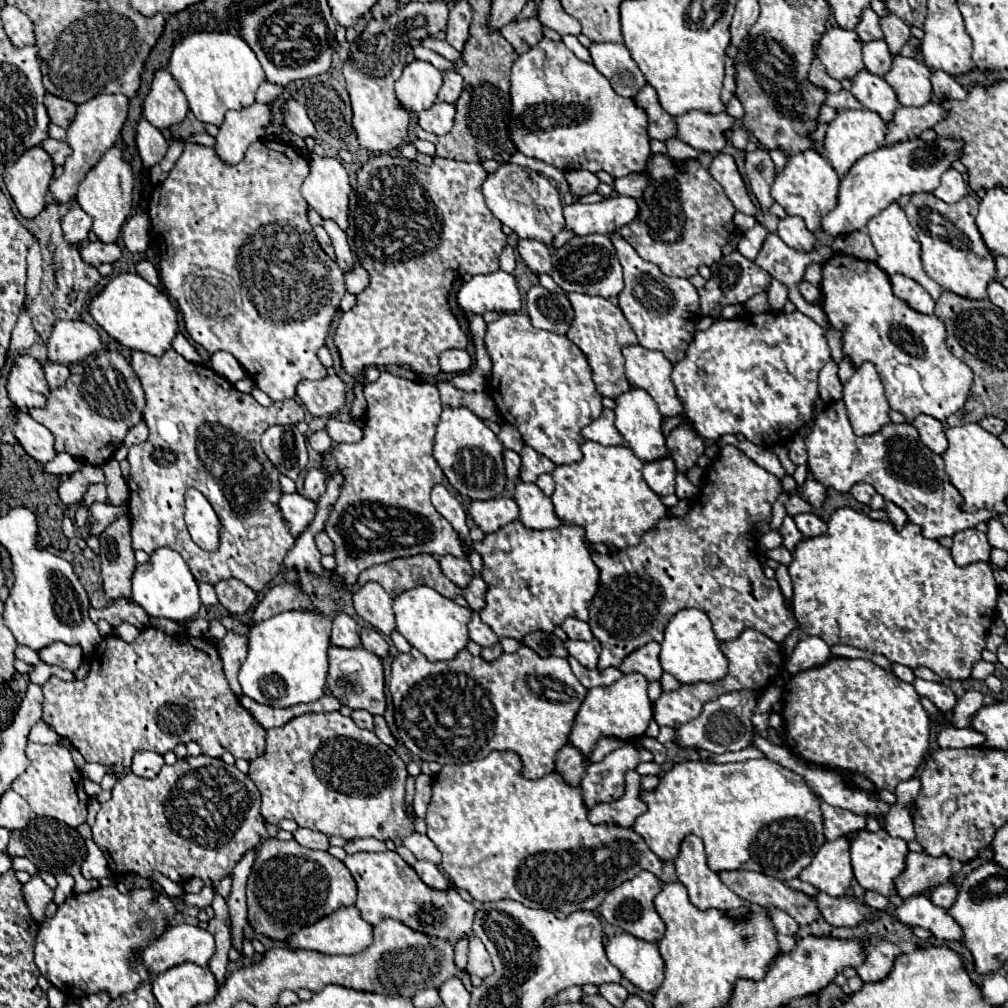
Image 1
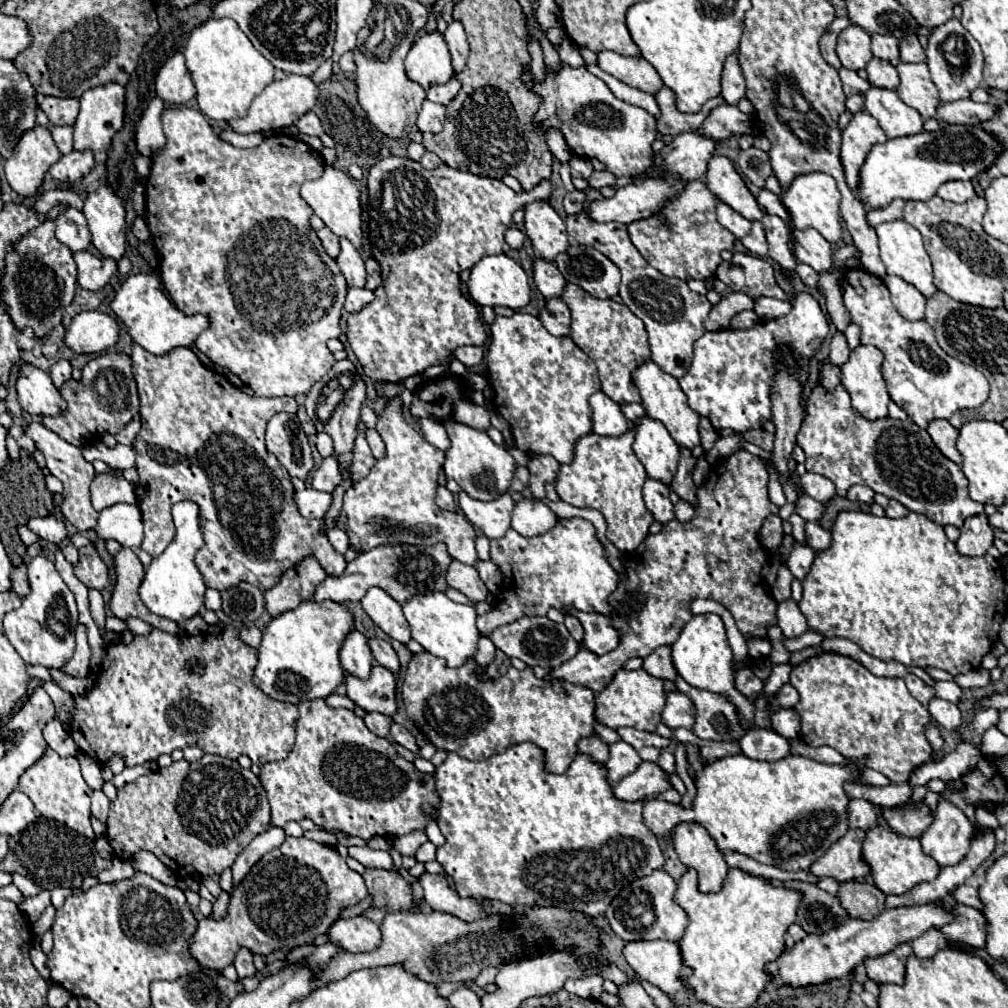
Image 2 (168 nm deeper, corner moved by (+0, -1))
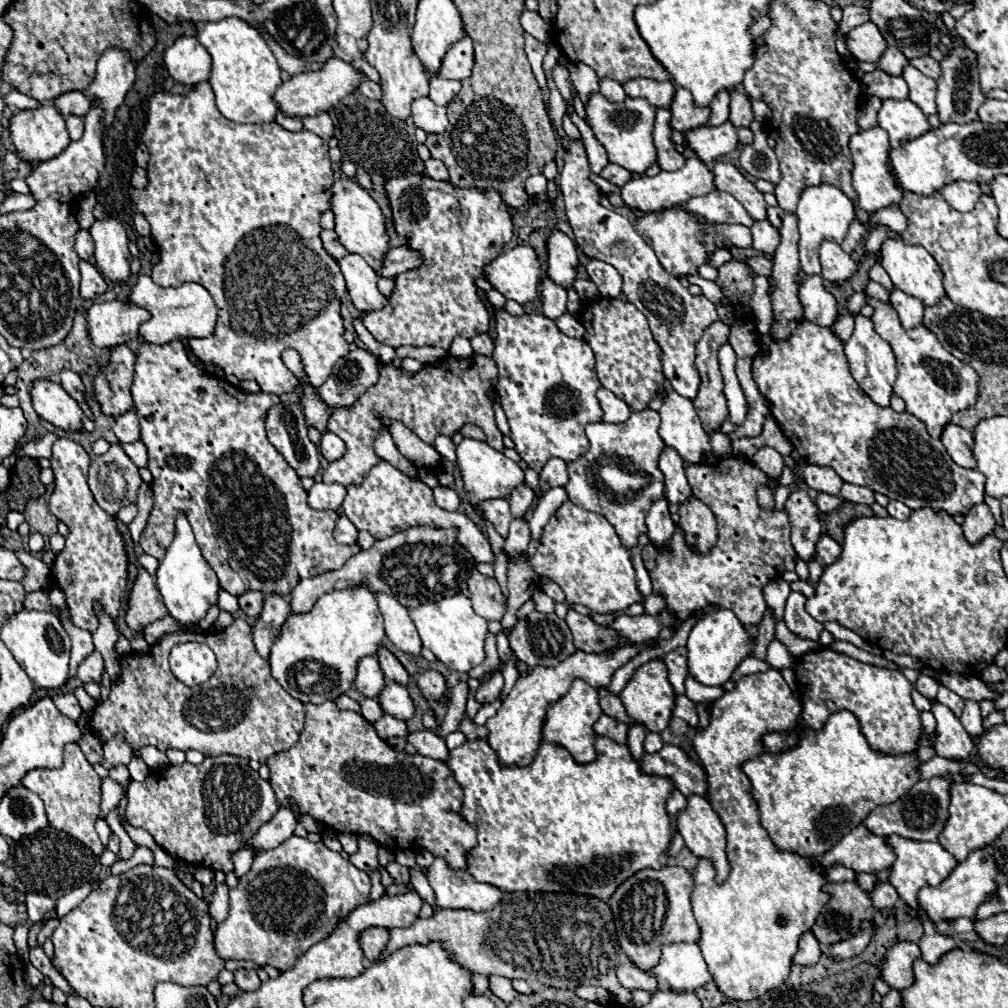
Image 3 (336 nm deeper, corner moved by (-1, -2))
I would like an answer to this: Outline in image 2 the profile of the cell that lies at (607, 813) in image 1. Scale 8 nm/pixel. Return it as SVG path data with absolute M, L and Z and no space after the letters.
M641 762L635 772L621 778L613 786L615 796L629 802L645 796L657 796L659 792L665 792L669 788L671 782L667 778L667 772L657 762Z

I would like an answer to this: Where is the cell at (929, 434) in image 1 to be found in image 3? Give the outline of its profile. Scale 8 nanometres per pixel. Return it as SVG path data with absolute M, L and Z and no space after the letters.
M948 423L942 431L940 441L944 443L944 447L954 463L958 463L960 467L976 469L976 461L972 459L972 451L970 451L970 447L972 447L970 431L966 431L964 427L958 427L954 423Z

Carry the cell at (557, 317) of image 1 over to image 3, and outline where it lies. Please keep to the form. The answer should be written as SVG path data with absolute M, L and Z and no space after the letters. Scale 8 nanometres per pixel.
M564 313L564 315L562 315L560 319L556 319L554 323L556 323L556 327L558 327L564 335L568 335L568 337L582 339L582 335L584 335L582 323L580 323L574 315L570 315L570 313Z

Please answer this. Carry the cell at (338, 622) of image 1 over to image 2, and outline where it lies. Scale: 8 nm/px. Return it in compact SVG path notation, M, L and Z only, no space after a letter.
M353 630L351 634L347 634L339 656L341 656L341 666L349 674L363 678L363 680L369 678L371 668L373 668L373 654L367 646L367 638L361 632Z

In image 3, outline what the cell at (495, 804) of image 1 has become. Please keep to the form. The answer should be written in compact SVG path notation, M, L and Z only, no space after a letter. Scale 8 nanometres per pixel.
M598 737L596 739L596 761L588 763L588 765L578 765L574 763L572 755L558 745L550 745L550 743L542 743L540 749L536 751L532 763L528 765L508 765L502 767L500 759L496 759L496 751L492 751L492 747L486 741L466 741L462 747L456 747L454 751L450 751L446 765L450 767L450 771L454 773L454 779L460 783L462 791L464 791L464 803L460 809L460 817L466 819L468 823L472 823L478 831L478 845L468 851L466 855L466 871L480 883L492 883L494 887L500 887L500 891L506 893L516 893L516 891L528 891L528 893L536 893L536 891L548 891L548 893L574 893L574 895L592 895L596 899L604 899L608 901L612 897L612 893L616 891L616 887L620 883L624 883L624 879L636 875L642 869L660 869L660 857L662 853L668 849L670 845L670 837L672 837L672 827L670 827L670 817L666 813L666 799L670 797L670 791L674 789L670 779L664 777L656 777L656 775L644 775L640 771L640 763L632 759L632 755L628 753L626 745L616 745L612 739L608 737Z

